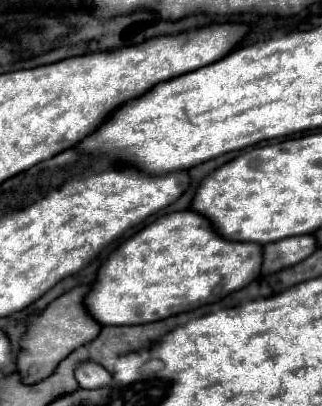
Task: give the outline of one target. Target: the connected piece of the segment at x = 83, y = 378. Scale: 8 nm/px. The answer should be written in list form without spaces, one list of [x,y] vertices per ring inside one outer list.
[[[85,361],[85,363],[79,363],[75,367],[75,379],[77,379],[79,387],[83,387],[83,389],[97,389],[97,387],[107,385],[111,375],[99,363]]]

